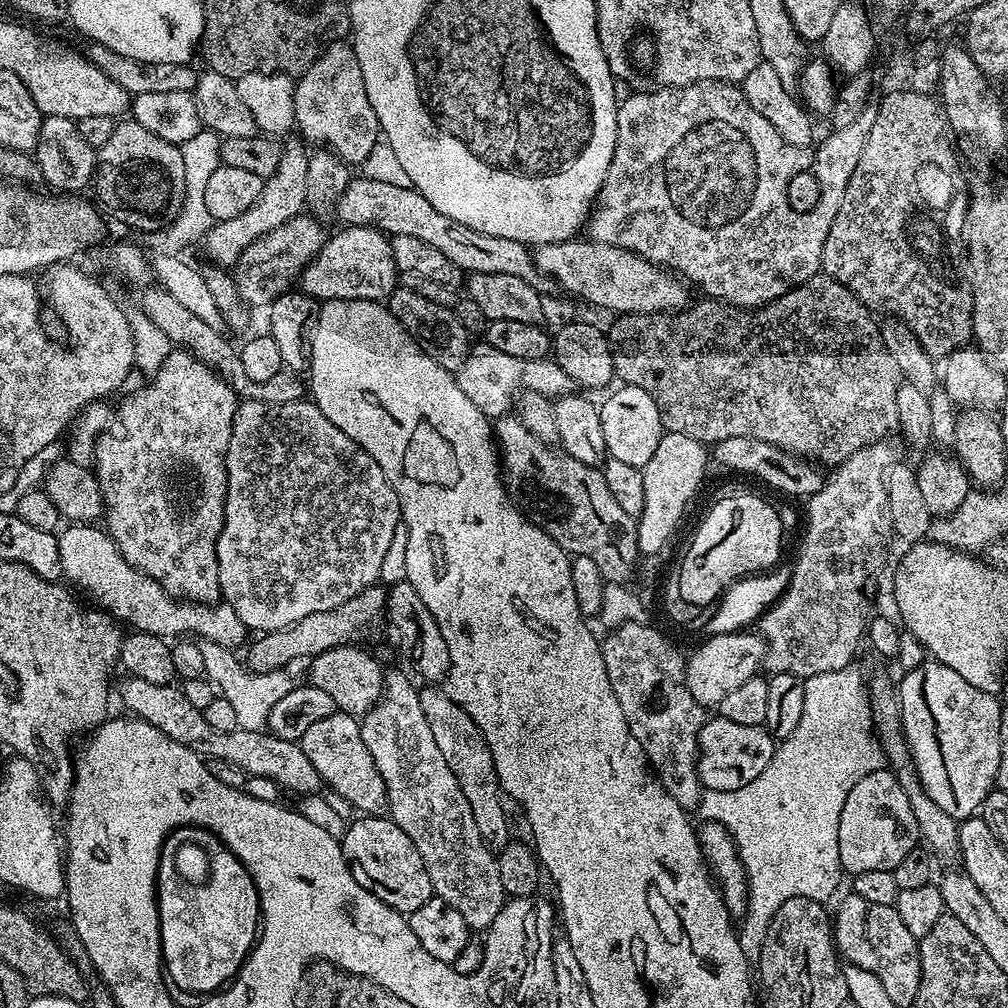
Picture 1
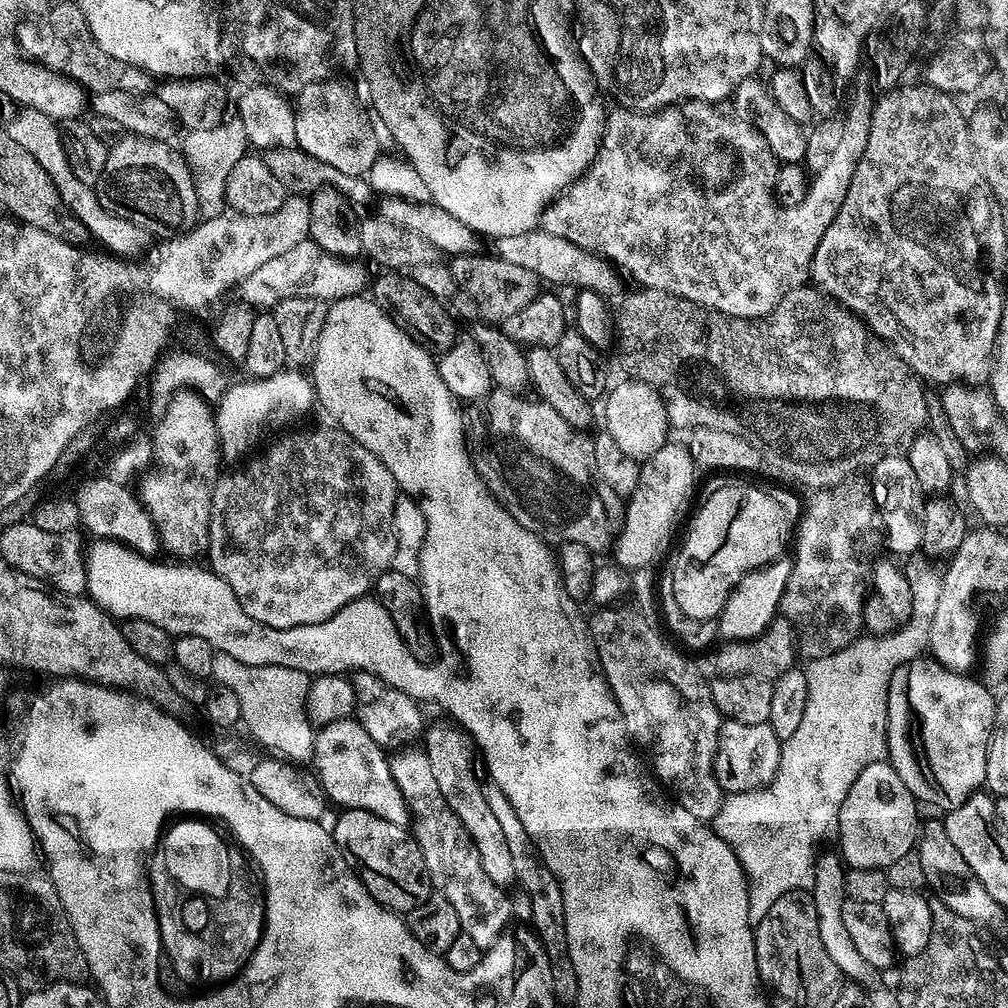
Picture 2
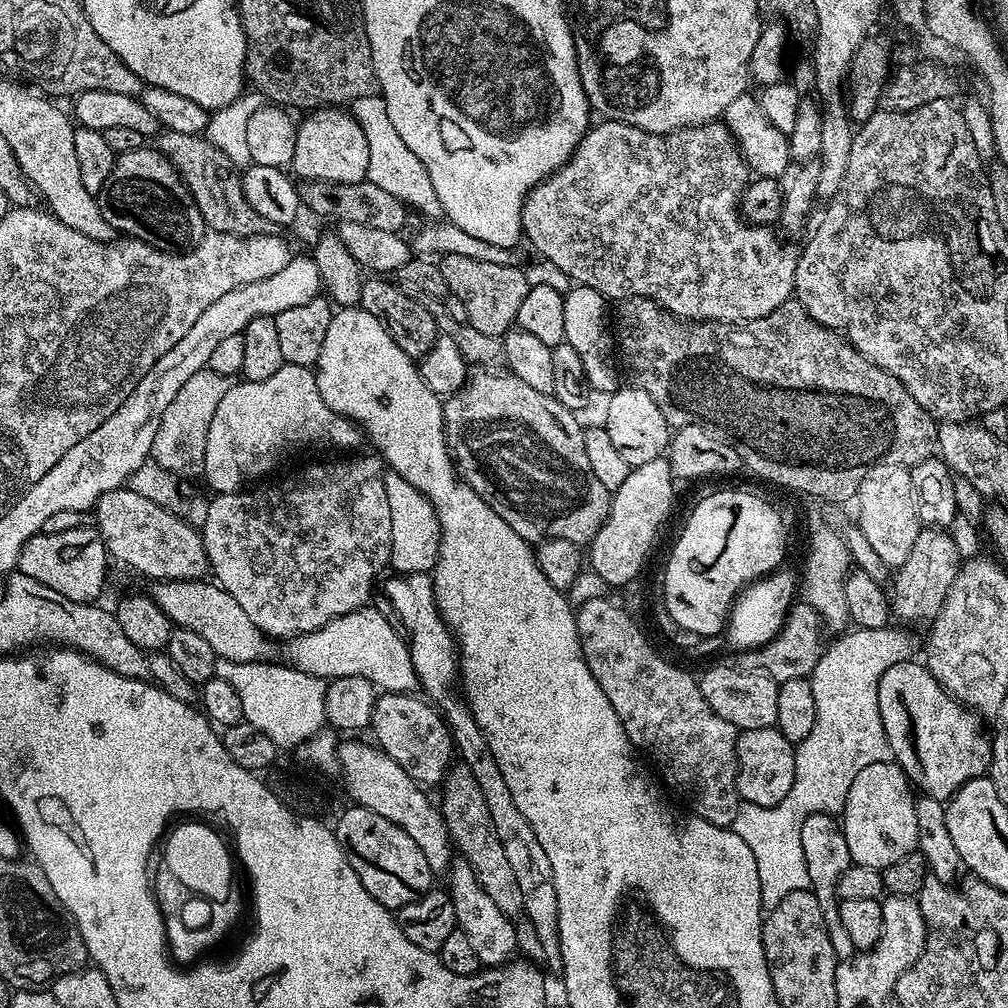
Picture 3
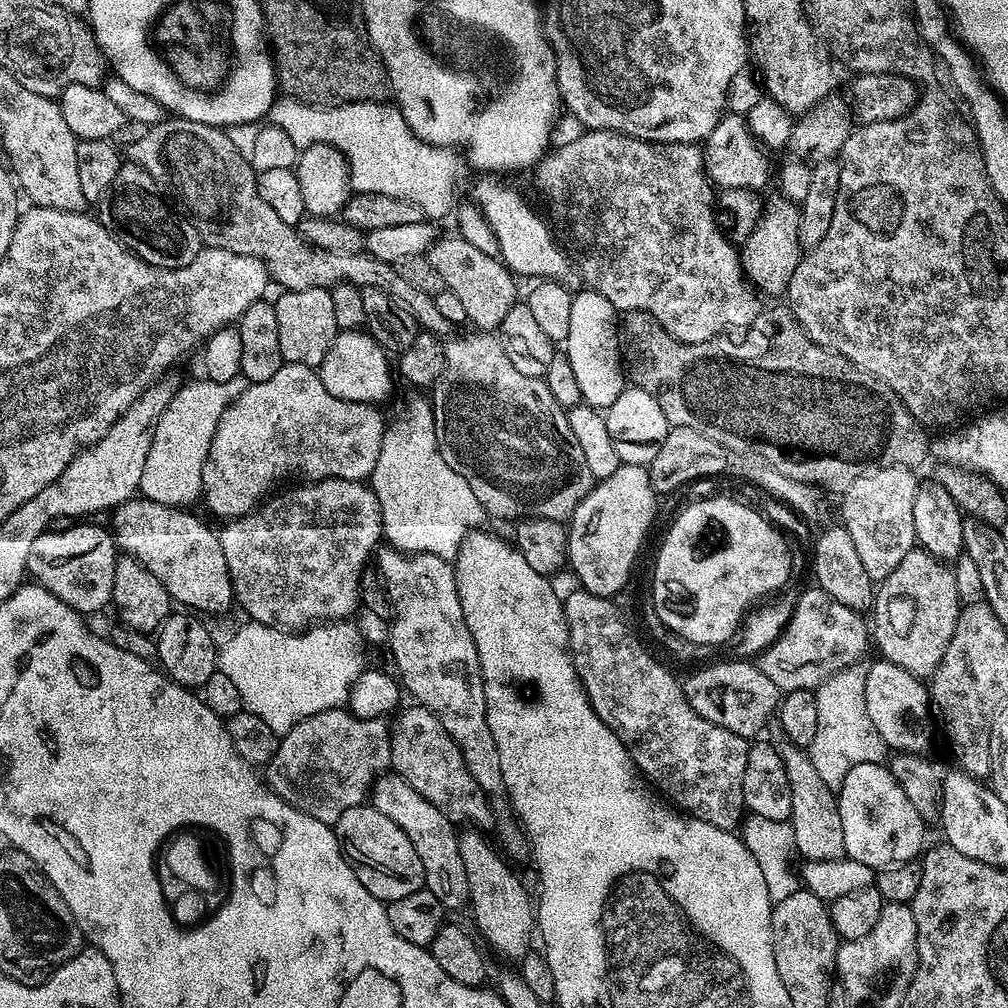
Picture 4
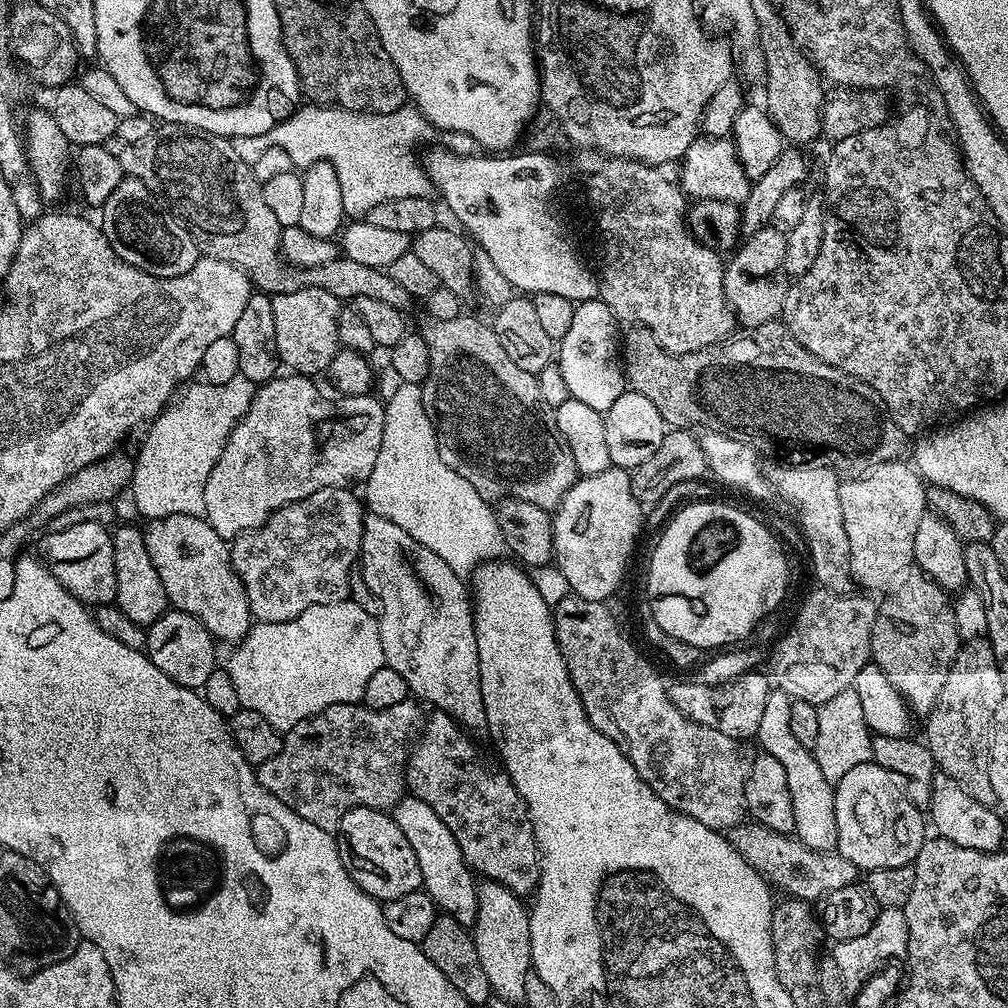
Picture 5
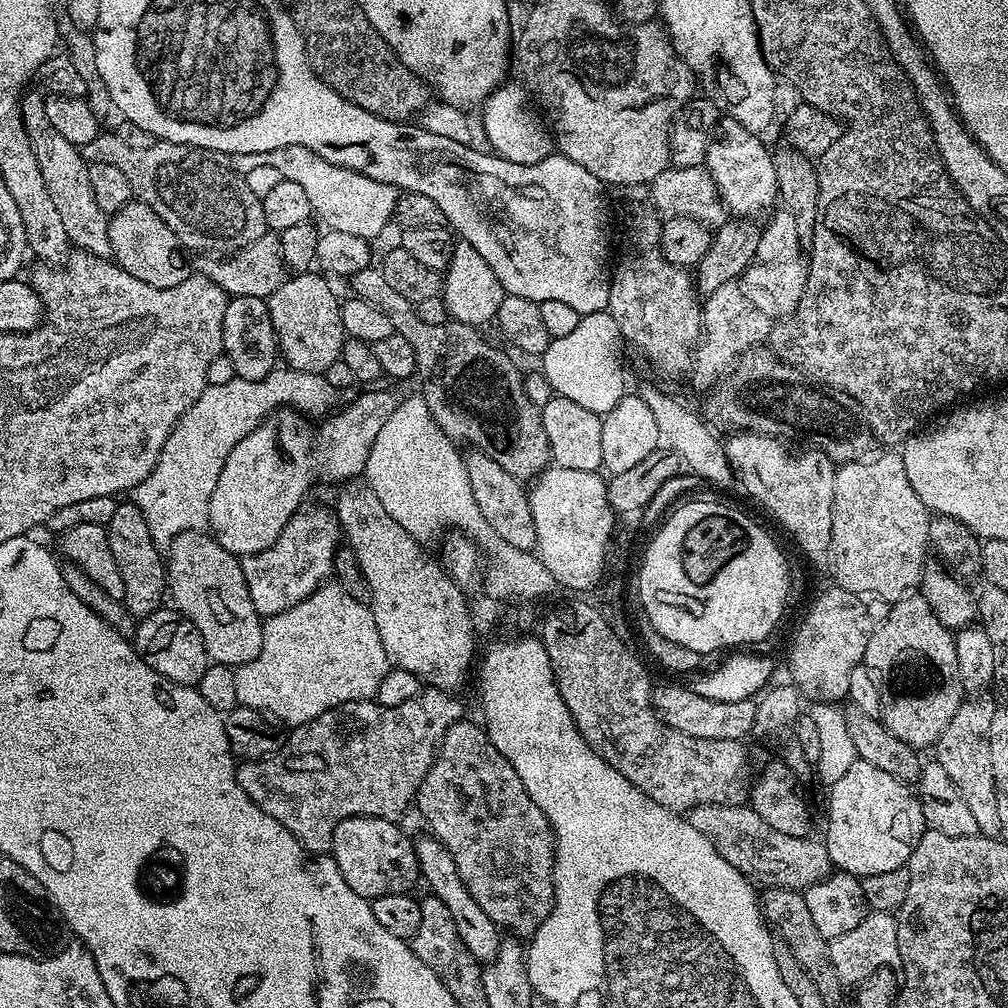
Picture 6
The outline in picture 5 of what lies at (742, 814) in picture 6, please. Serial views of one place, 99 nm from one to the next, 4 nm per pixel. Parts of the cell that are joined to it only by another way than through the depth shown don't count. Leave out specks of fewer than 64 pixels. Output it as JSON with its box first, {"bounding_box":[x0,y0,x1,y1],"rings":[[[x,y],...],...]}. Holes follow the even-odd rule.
{"bounding_box":[730,822,858,902],"rings":[[[745,822],[731,829],[730,839],[738,854],[742,854],[742,858],[746,858],[746,862],[754,866],[769,885],[778,890],[781,888],[784,894],[797,900],[820,902],[825,896],[834,894],[834,890],[857,883],[858,869],[850,858],[842,858],[838,851],[812,850],[795,835],[775,832],[755,822]]]}

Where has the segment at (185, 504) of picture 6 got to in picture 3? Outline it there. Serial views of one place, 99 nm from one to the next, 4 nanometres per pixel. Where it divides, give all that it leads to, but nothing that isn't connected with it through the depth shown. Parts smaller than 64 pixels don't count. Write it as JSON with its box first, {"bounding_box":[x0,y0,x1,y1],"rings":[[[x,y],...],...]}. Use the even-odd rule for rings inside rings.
{"bounding_box":[152,368,234,472],"rings":[[[209,368],[198,371],[186,380],[185,385],[174,396],[166,408],[166,413],[159,422],[158,434],[152,447],[153,457],[164,468],[173,472],[190,467],[194,462],[199,463],[204,457],[206,438],[210,420],[222,397],[234,383],[233,377],[218,374]]]}

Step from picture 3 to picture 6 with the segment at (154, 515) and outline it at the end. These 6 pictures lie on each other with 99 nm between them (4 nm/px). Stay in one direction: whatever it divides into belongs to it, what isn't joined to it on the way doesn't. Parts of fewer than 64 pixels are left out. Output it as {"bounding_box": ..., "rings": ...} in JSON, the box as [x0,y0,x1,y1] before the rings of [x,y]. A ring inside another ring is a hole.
{"bounding_box":[166,531,264,666],"rings":[[[189,531],[173,538],[172,544],[166,549],[166,592],[176,611],[194,622],[194,626],[202,634],[209,661],[239,666],[258,658],[262,650],[264,620],[258,610],[254,610],[254,602],[250,598],[250,590],[246,586],[246,578],[242,574],[237,555],[228,553],[211,535],[203,531]]]}

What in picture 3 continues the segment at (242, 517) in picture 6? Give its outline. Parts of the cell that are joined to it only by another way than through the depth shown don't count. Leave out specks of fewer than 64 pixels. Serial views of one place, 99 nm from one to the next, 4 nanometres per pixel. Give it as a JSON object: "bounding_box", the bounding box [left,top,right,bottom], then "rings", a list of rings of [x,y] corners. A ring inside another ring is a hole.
{"bounding_box":[200,364,365,493],"rings":[[[285,364],[268,379],[233,383],[210,420],[204,457],[200,462],[213,493],[235,492],[247,485],[244,483],[248,480],[274,469],[294,448],[308,448],[311,444],[356,448],[365,440],[360,425],[326,406],[312,368]]]}

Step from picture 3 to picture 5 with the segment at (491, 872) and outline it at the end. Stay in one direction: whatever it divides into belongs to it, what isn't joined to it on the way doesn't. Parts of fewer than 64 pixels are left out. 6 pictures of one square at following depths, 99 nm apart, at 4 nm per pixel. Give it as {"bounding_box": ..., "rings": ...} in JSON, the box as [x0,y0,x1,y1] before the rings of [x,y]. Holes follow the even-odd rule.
{"bounding_box":[474,879,532,1005],"rings":[[[481,879],[476,885],[478,898],[478,914],[474,925],[474,939],[478,950],[478,962],[482,962],[482,970],[486,970],[486,978],[490,978],[492,995],[498,1001],[519,1005],[526,994],[526,974],[532,971],[532,947],[530,946],[529,909],[521,897],[514,895],[506,886],[493,880]]]}

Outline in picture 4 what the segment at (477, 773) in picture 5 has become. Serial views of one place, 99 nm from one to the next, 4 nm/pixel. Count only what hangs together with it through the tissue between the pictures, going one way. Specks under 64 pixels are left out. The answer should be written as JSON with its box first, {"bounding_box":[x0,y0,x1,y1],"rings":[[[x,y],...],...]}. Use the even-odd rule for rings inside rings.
{"bounding_box":[388,707,485,826],"rings":[[[401,707],[395,713],[396,721],[390,724],[388,750],[395,775],[410,782],[410,786],[414,786],[414,790],[430,802],[430,806],[438,806],[438,810],[442,810],[442,814],[446,814],[453,824],[460,826],[472,822],[483,808],[485,811],[483,790],[474,782],[470,770],[466,770],[466,762],[462,762],[458,746],[454,746],[450,734],[442,730],[442,722],[438,722],[436,715],[429,708],[411,707]]]}

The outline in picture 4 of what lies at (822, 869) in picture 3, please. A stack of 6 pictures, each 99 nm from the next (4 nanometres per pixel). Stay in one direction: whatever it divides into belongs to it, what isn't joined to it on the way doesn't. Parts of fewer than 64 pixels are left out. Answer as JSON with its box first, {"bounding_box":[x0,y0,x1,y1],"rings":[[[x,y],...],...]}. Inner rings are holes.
{"bounding_box":[783,748,845,861],"rings":[[[797,748],[788,751],[792,752],[783,753],[791,786],[791,814],[788,820],[794,830],[797,853],[805,861],[840,860],[845,852],[845,839],[837,795],[819,777],[807,751]]]}

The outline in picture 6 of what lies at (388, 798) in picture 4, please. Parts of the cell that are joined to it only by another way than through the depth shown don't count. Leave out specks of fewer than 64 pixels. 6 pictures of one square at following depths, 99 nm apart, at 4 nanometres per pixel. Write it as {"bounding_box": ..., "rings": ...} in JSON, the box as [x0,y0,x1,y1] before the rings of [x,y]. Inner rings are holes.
{"bounding_box":[415,834,501,962],"rings":[[[424,834],[421,840],[417,839],[415,846],[423,883],[425,880],[428,883],[427,891],[433,896],[442,898],[443,904],[450,910],[458,926],[458,935],[462,937],[462,942],[466,942],[466,950],[470,950],[470,954],[474,954],[474,958],[481,962],[494,959],[500,949],[501,929],[496,927],[490,914],[486,914],[486,910],[482,910],[482,906],[474,902],[470,890],[466,890],[466,882],[462,882],[462,874],[458,874],[458,866],[454,866],[450,850],[446,850],[446,846],[442,846],[442,842],[431,834]]]}

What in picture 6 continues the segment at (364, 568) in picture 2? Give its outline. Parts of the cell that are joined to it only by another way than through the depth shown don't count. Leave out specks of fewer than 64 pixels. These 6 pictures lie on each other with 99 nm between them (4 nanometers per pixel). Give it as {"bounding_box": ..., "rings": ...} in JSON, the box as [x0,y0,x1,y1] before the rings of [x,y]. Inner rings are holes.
{"bounding_box":[240,507,342,618],"rings":[[[301,507],[286,522],[272,546],[261,553],[250,553],[240,560],[254,610],[261,618],[277,616],[290,606],[298,606],[314,590],[318,590],[333,575],[336,549],[341,547],[342,533],[335,511],[328,508]]]}

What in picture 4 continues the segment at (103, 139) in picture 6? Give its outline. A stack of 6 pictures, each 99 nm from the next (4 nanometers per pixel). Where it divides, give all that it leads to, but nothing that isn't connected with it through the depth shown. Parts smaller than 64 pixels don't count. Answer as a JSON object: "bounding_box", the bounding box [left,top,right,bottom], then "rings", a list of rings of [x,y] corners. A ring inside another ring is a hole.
{"bounding_box":[126,118,454,338],"rings":[[[166,118],[149,126],[139,142],[127,145],[126,156],[146,169],[169,201],[185,208],[181,209],[207,247],[258,257],[268,267],[269,277],[281,284],[281,289],[289,292],[315,288],[331,290],[342,283],[355,284],[359,289],[377,288],[402,302],[423,331],[441,338],[453,335],[454,325],[441,315],[435,296],[408,285],[394,264],[382,262],[366,250],[349,255],[334,254],[312,244],[293,225],[282,222],[277,212],[258,194],[256,169],[249,160],[242,158],[225,129],[215,128],[213,124]]]}

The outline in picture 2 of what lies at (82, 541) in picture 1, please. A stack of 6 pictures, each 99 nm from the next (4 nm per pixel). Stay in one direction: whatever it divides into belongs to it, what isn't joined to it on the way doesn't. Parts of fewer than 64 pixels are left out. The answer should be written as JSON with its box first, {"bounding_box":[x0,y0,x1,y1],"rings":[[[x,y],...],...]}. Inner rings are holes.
{"bounding_box":[85,538,376,678],"rings":[[[98,538],[92,543],[85,553],[86,592],[113,619],[152,622],[173,638],[203,638],[219,655],[259,668],[282,665],[307,672],[312,678],[344,674],[347,668],[376,672],[376,660],[356,656],[356,616],[348,605],[321,624],[268,627],[254,622],[242,609],[234,590],[207,567],[158,564],[120,541]]]}

